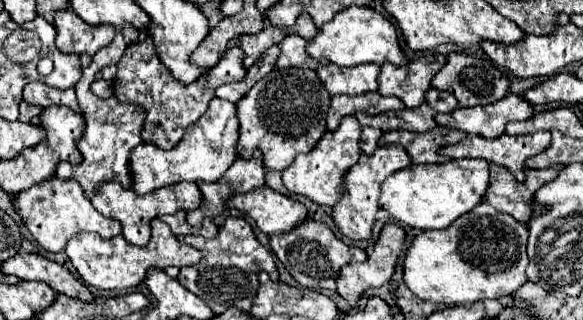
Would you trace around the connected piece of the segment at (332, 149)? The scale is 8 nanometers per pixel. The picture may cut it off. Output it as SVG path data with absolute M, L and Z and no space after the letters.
M355 116L343 118L337 130L325 132L323 138L315 144L315 148L307 154L295 156L293 164L283 170L283 184L289 192L301 194L311 198L313 202L321 206L333 206L339 200L341 192L341 180L345 172L359 160L361 150L359 150L359 136L361 136L361 126Z

